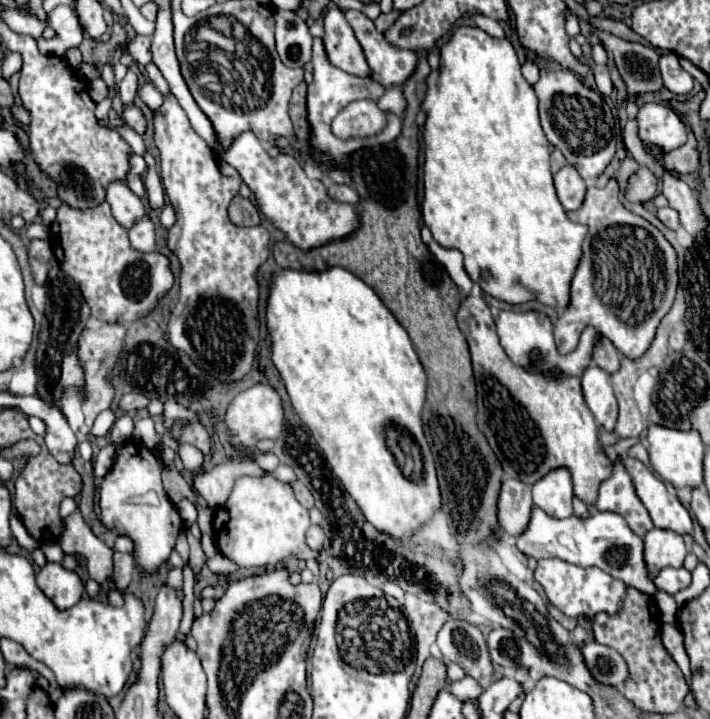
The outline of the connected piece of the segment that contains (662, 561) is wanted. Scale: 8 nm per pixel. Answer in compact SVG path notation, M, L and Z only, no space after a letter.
M651 529L644 536L645 565L649 579L657 577L663 567L683 567L683 559L687 555L683 537L675 531Z

